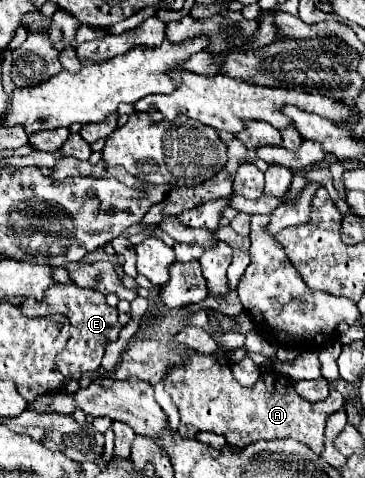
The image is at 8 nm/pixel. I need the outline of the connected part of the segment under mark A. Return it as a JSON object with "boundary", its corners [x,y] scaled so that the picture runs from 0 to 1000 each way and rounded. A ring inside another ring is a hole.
{"boundary":[[[526,732],[499,745],[499,757],[504,762],[477,766],[471,774],[460,770],[444,791],[455,820],[493,862],[499,887],[608,908],[641,941],[674,937],[674,929],[696,929],[707,921],[789,912],[838,929],[871,954],[888,946],[893,879],[942,849],[942,828],[915,808],[904,808],[904,824],[888,841],[849,841],[805,816],[805,799],[795,791],[751,774],[707,791],[690,812],[674,812],[641,795],[630,762],[603,762],[586,741]]]}

